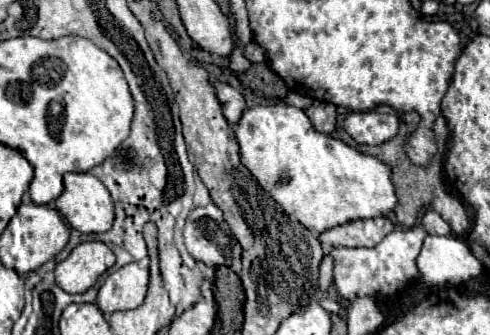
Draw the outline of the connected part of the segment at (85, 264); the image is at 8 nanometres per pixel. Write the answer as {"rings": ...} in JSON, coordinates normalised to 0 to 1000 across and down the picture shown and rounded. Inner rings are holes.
{"rings":[[[208,719],[163,725],[147,755],[114,791],[114,845],[139,875],[180,869],[200,827],[233,791],[229,743]]]}

